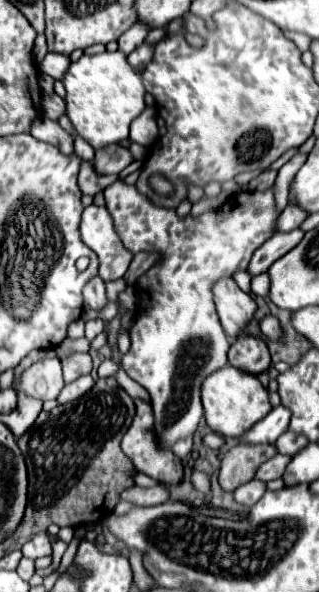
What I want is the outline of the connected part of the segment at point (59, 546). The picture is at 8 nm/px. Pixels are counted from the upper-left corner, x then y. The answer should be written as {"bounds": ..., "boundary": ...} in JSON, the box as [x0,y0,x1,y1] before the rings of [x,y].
{"bounds":[41,539,68,576],"boundary":[[[60,539],[52,543],[53,561],[51,563],[51,566],[49,566],[49,568],[45,568],[45,570],[41,570],[41,574],[43,574],[43,576],[49,576],[49,574],[51,574],[53,570],[57,570],[57,566],[60,565],[61,558],[64,552],[66,551],[67,547],[68,545]]]}

